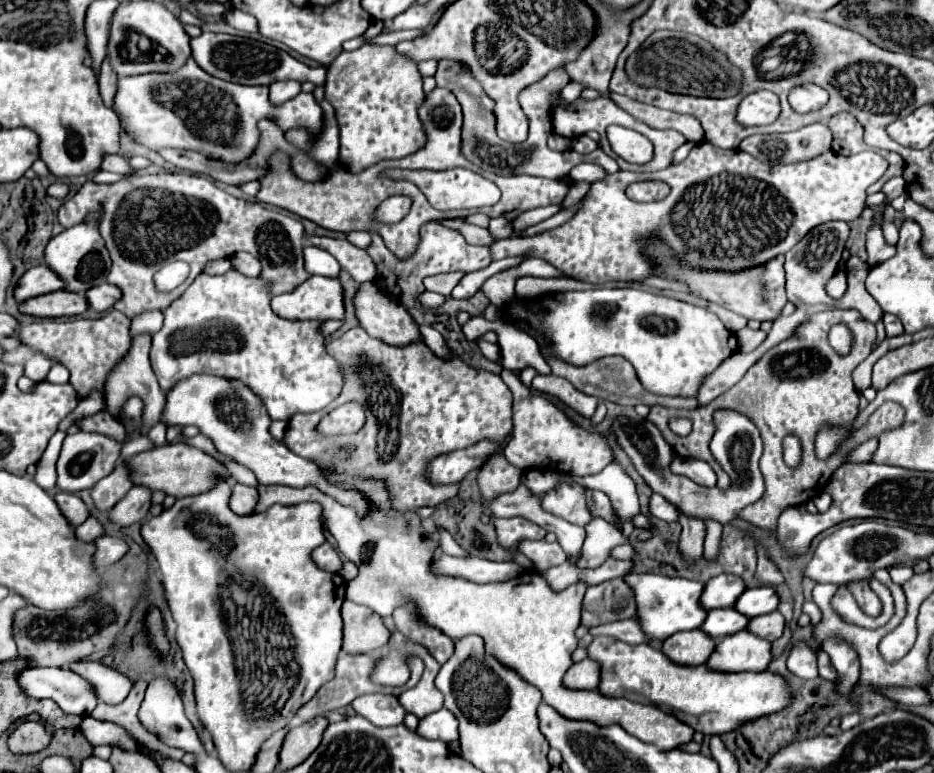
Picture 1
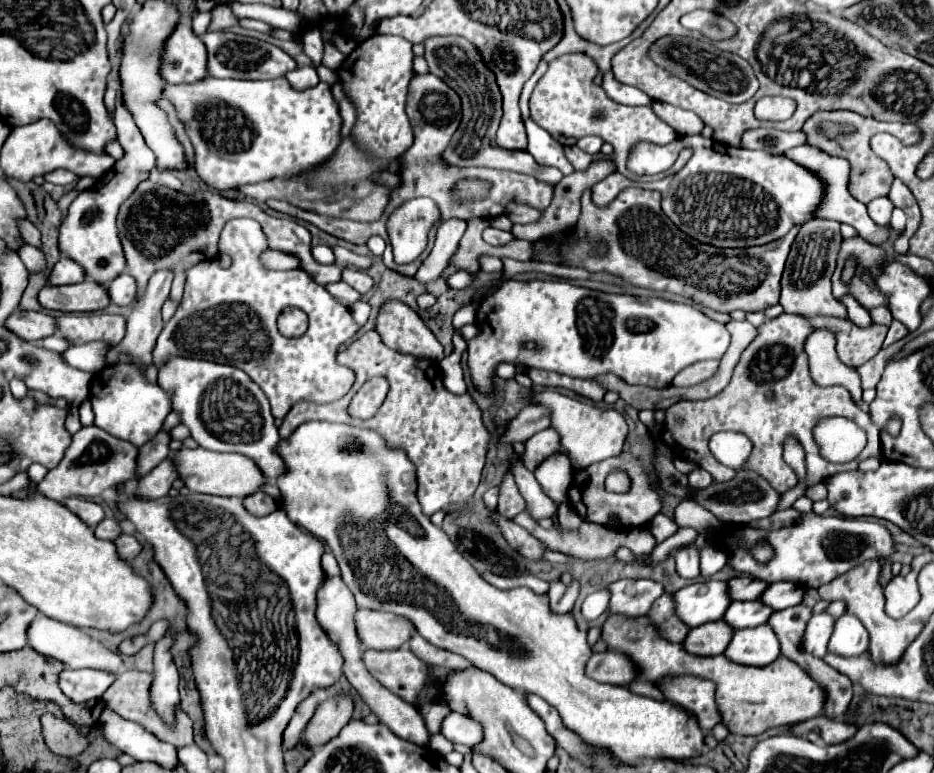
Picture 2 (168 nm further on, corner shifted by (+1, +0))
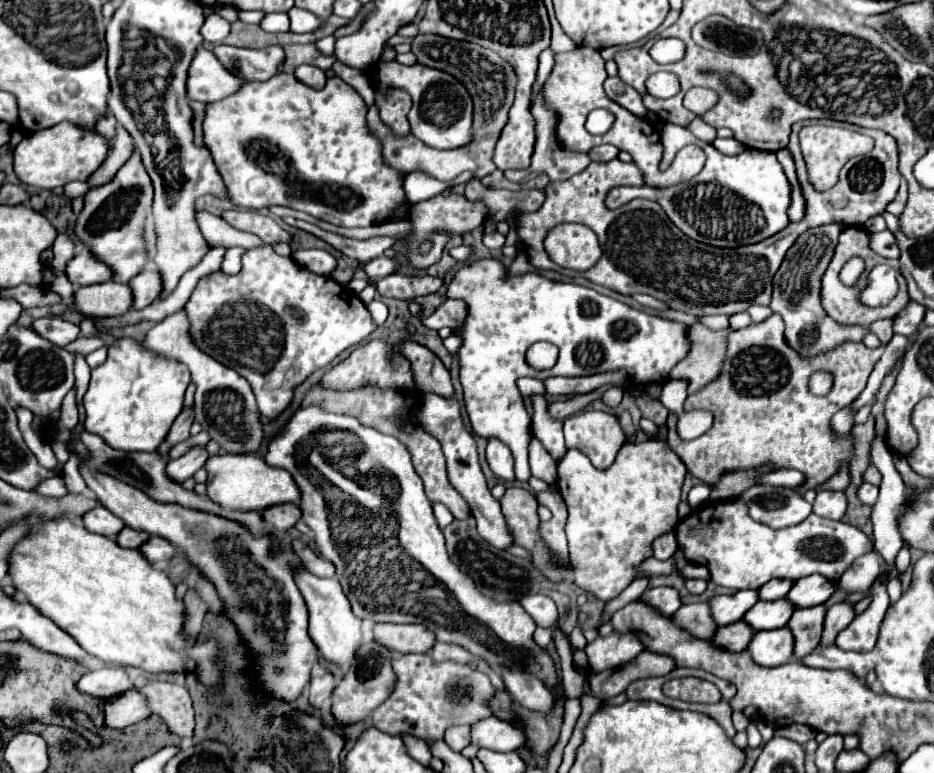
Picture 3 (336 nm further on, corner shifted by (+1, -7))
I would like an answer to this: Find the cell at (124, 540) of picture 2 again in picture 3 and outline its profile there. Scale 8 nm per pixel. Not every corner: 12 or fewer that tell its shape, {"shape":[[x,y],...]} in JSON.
{"shape":[[152,536],[144,546],[146,558],[156,562],[168,562],[174,556],[174,546]]}

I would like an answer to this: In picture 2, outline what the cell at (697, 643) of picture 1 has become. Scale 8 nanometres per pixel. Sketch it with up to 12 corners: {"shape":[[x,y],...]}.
{"shape":[[724,621],[690,629],[684,649],[698,657],[720,655],[732,637]]}

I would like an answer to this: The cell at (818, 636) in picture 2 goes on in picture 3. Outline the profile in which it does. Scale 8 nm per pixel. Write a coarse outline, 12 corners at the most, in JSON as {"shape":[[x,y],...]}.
{"shape":[[840,602],[828,608],[822,642],[854,620],[854,604]]}

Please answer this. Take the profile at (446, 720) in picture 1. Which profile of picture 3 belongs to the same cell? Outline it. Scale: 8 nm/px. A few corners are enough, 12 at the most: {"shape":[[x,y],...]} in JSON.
{"shape":[[496,716],[472,726],[472,744],[512,752],[528,742],[524,730]]}

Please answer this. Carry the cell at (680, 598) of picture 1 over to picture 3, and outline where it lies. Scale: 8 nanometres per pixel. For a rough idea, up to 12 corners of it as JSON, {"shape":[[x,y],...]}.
{"shape":[[758,590],[710,600],[720,626],[738,622],[758,600]]}

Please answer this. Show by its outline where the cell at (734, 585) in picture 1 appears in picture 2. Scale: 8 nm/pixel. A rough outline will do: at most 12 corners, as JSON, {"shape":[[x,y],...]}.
{"shape":[[750,577],[728,581],[732,601],[752,601],[766,583]]}

